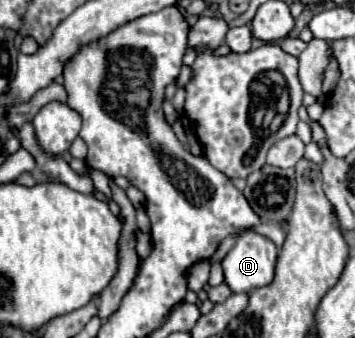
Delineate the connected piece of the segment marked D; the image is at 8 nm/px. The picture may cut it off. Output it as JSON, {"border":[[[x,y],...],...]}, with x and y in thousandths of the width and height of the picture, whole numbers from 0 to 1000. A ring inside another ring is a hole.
{"border":[[[687,680],[625,769],[631,834],[654,864],[704,864],[704,852],[755,846],[772,822],[777,763],[783,734],[761,704]]]}

